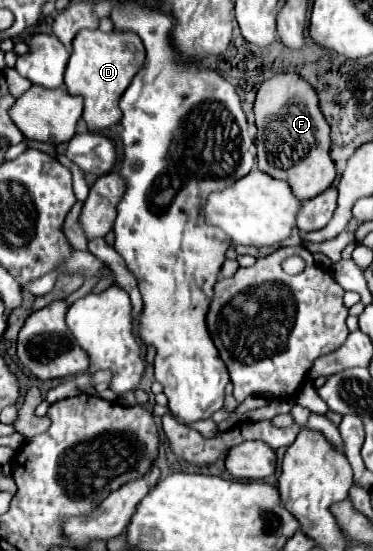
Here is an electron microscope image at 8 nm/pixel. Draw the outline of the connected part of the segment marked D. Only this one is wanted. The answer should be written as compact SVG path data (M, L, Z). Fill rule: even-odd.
M83 30L73 40L73 52L65 70L65 86L71 94L81 94L85 100L83 120L91 132L109 128L119 122L119 98L131 84L133 76L145 64L145 48L137 34L133 32L101 32L101 30ZM133 42L141 52L141 64L129 64L137 54L129 52L127 44Z

